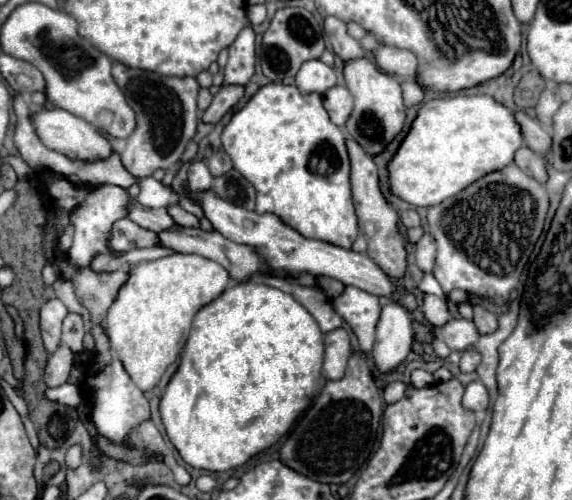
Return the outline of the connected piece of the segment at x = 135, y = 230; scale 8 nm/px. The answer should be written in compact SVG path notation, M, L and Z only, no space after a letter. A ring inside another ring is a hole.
M129 218L113 222L107 236L107 248L115 252L121 252L125 248L151 248L153 244L157 244L157 234L137 226Z

